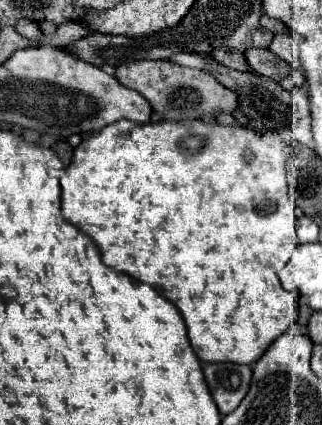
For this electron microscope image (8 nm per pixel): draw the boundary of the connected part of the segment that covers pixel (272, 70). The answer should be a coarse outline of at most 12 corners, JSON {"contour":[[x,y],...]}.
{"contour":[[254,47],[246,55],[256,73],[282,81],[290,65],[270,53]]}

